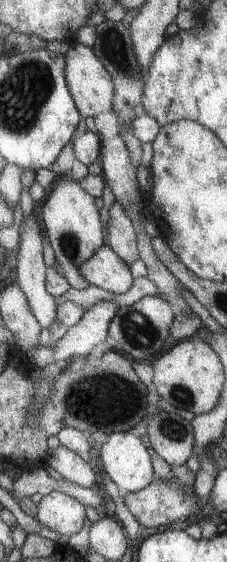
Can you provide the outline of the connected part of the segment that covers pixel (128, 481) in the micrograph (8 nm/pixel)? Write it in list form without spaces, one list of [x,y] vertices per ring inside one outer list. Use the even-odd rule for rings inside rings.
[[[137,431],[110,433],[109,440],[100,445],[100,448],[104,469],[122,493],[139,492],[153,482],[154,472],[151,454],[143,445],[143,440]]]

